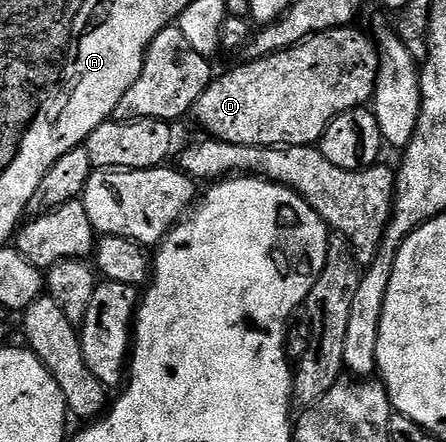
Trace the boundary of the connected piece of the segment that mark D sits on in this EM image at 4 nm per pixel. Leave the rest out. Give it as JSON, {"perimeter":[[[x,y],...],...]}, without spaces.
{"perimeter":[[[346,27],[343,29],[328,29],[322,33],[317,33],[313,37],[308,37],[306,41],[302,41],[300,45],[292,45],[290,49],[284,49],[278,53],[272,53],[269,57],[258,57],[256,59],[246,60],[246,65],[237,65],[234,69],[229,69],[225,74],[214,76],[210,81],[207,91],[203,91],[203,95],[199,95],[199,99],[192,107],[192,116],[197,116],[197,121],[206,129],[210,138],[226,141],[227,143],[235,143],[236,145],[312,145],[316,146],[320,142],[323,131],[327,131],[327,127],[331,123],[331,119],[335,119],[339,115],[343,115],[343,111],[351,111],[368,106],[373,100],[373,92],[377,86],[377,72],[379,71],[379,63],[381,62],[379,50],[375,44],[374,38],[369,37],[365,33],[360,33],[357,27]]]}

